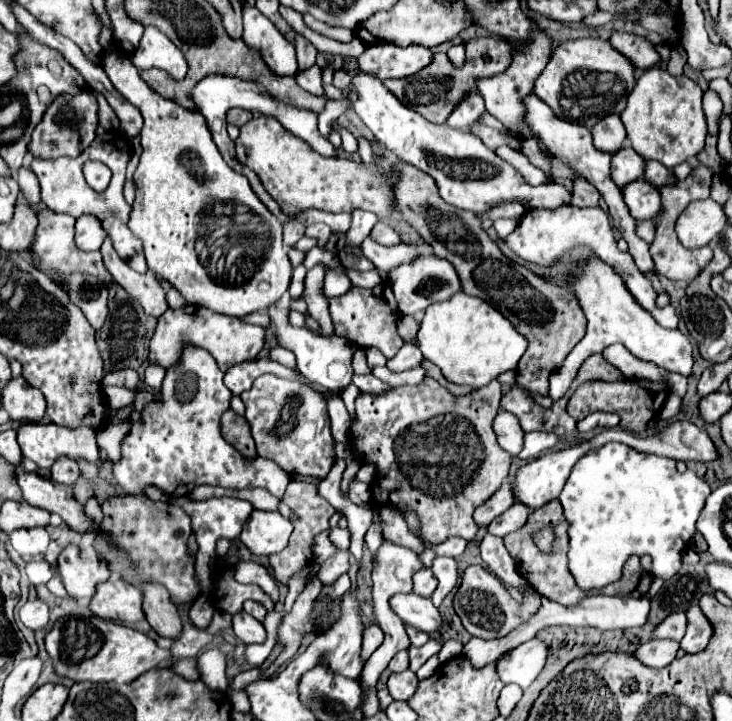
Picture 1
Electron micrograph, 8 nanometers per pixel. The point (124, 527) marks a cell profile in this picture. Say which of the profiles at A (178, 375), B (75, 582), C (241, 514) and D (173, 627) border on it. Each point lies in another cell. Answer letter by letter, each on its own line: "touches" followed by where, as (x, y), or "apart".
A: touches (133, 494)
B: touches (101, 556)
C: touches (185, 513)
D: touches (163, 585)

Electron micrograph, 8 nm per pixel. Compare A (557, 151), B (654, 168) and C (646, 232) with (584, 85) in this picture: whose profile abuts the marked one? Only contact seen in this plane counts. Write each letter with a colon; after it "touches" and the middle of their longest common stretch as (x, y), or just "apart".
A: touches (557, 115)
B: apart
C: apart

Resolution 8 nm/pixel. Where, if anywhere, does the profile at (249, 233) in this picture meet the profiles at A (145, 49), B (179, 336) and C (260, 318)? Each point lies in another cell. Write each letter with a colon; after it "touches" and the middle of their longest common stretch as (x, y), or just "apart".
A: touches (132, 63)
B: touches (213, 310)
C: touches (253, 312)

